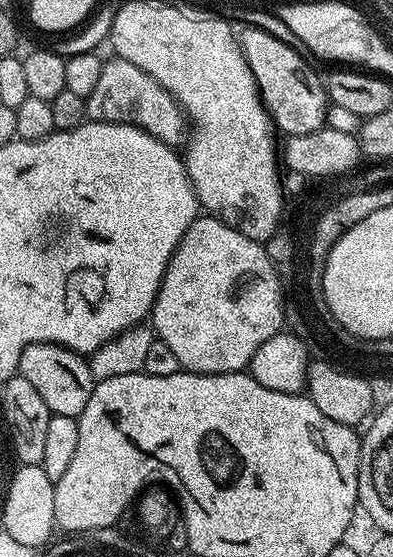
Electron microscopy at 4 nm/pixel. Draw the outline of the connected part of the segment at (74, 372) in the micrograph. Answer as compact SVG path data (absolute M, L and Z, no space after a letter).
M37 342L29 346L20 356L18 374L36 387L36 393L44 400L44 404L48 404L51 414L69 418L77 418L80 412L84 412L84 404L88 404L88 396L92 396L96 381L94 373L90 371L89 361L62 342Z

